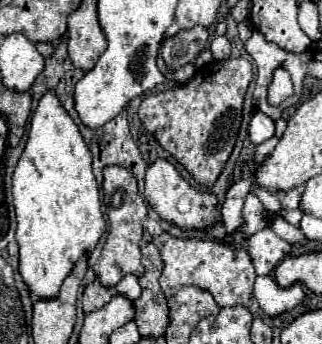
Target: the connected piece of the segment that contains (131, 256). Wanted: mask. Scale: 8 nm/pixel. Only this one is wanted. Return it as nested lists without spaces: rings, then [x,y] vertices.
[[[118,166],[104,168],[102,190],[104,190],[104,204],[110,204],[108,206],[110,234],[106,238],[106,244],[102,248],[98,262],[94,264],[94,272],[104,286],[112,288],[126,274],[142,276],[142,272],[144,272],[144,268],[140,264],[140,256],[142,256],[140,254],[140,242],[142,242],[142,220],[148,216],[148,208],[146,208],[144,198],[140,196],[134,174],[126,168],[118,168]]]

